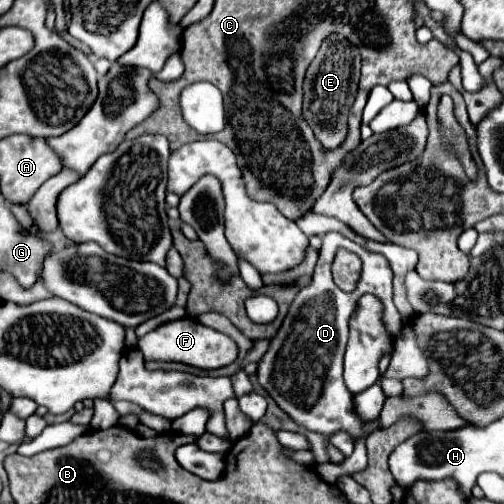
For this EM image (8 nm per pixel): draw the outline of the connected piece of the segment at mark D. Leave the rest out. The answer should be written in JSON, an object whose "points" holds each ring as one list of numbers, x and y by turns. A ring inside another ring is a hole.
{"points":[[328,232,324,236,324,244,320,248,320,258,314,270,314,280,306,290,300,290,296,298,290,304,290,310,278,330,278,334,270,340,268,352,258,362,258,382,266,388,266,392,276,400,276,404,300,426,320,432,324,436,332,436,338,430,348,432,354,440,368,436,370,432,380,428,378,420,364,422,356,410,354,410,354,394,346,390,344,378,342,378,342,360,344,350,348,342,348,318,352,316,356,302,362,294,376,294,384,302,384,320,392,336,400,332,402,316,394,306,392,300,392,268,388,260,382,254,368,252,364,246,348,240,346,236,338,232],[344,246,350,252,358,254,364,260,362,276,352,292,342,292,336,288,330,272,330,264,334,260,336,250],[318,388,318,396,314,396,314,390]]}

